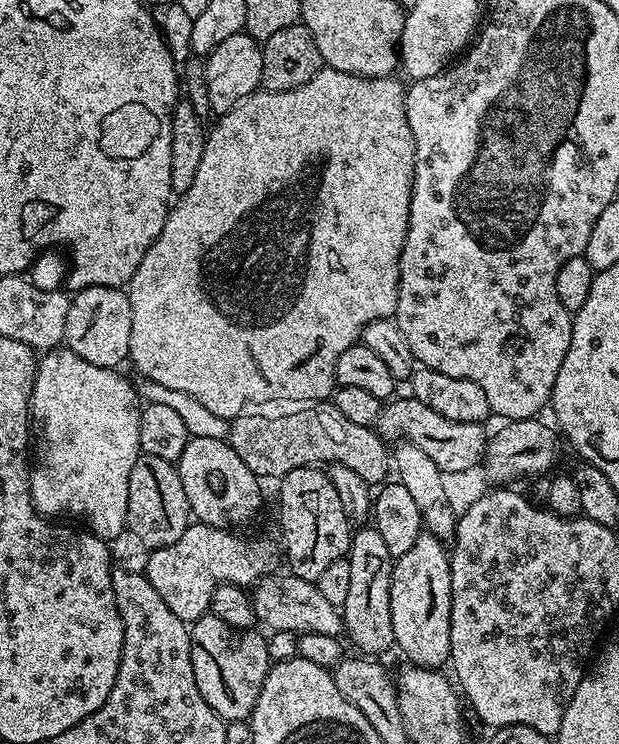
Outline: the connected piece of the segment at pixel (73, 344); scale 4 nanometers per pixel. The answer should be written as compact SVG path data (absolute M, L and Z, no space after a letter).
M90 286L75 293L68 301L66 314L66 330L64 331L64 344L78 358L86 358L94 366L119 369L120 363L128 360L130 350L130 322L132 321L132 304L128 300L127 291L106 286Z

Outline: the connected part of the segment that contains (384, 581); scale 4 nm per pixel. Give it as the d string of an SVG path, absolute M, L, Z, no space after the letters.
M374 526L357 527L352 534L346 559L350 562L350 591L346 594L346 602L342 605L342 628L357 644L359 651L364 654L380 654L394 644L394 622L390 622L390 582L392 581L392 566L394 557L386 550L386 541Z

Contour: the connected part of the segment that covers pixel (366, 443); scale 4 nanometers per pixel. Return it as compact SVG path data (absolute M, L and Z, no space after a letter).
M308 402L297 408L300 408L297 412L288 412L285 416L241 414L229 423L226 437L228 443L232 445L234 454L238 454L238 458L242 458L242 462L250 466L250 470L257 478L265 478L264 476L283 478L290 470L341 464L350 466L350 470L354 470L354 474L358 474L358 478L362 478L370 486L383 485L389 479L390 448L381 440L379 432L350 422L342 415L342 410L335 408L331 402Z

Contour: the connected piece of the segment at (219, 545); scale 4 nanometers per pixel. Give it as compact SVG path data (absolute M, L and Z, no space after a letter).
M192 522L178 542L155 549L149 555L152 557L146 575L150 586L158 590L158 595L178 618L191 622L205 615L212 607L212 595L219 584L236 584L247 589L277 571L276 552L266 541L247 540L234 533L227 528Z

